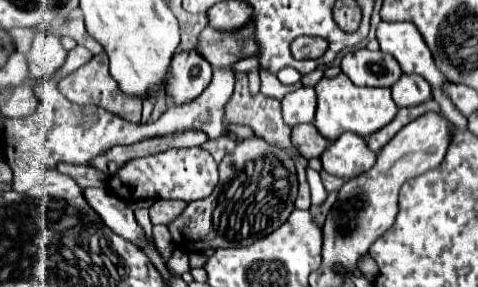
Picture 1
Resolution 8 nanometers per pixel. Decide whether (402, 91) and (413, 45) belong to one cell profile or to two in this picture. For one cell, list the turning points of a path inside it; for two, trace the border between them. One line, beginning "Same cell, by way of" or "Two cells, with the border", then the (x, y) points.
Two cells, with the border (403, 73), (409, 75), (417, 74), (423, 76), (432, 85), (433, 98)

